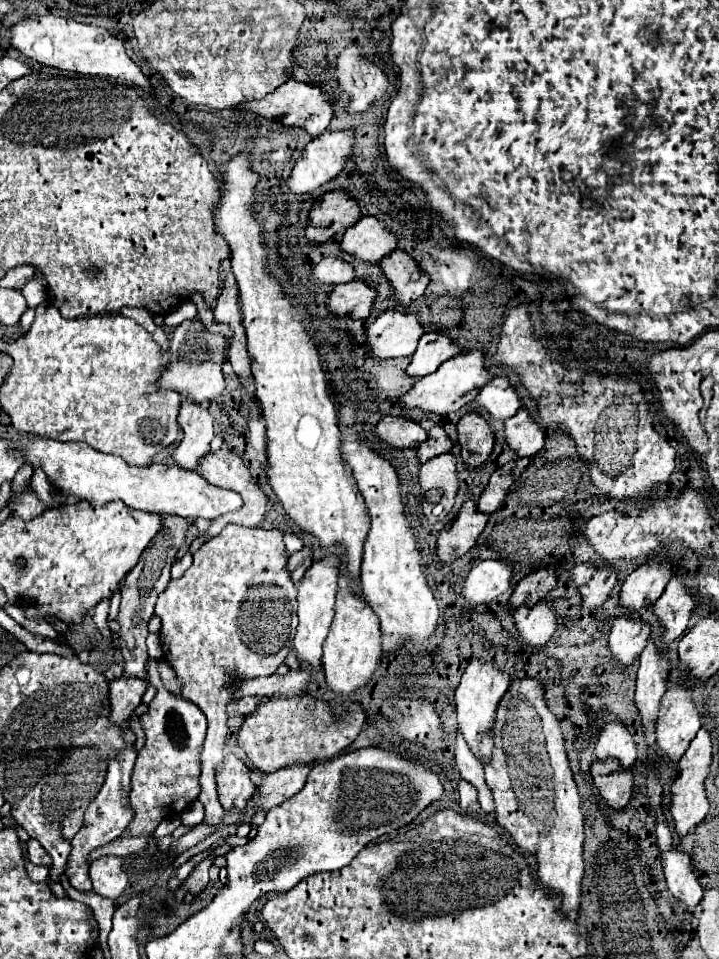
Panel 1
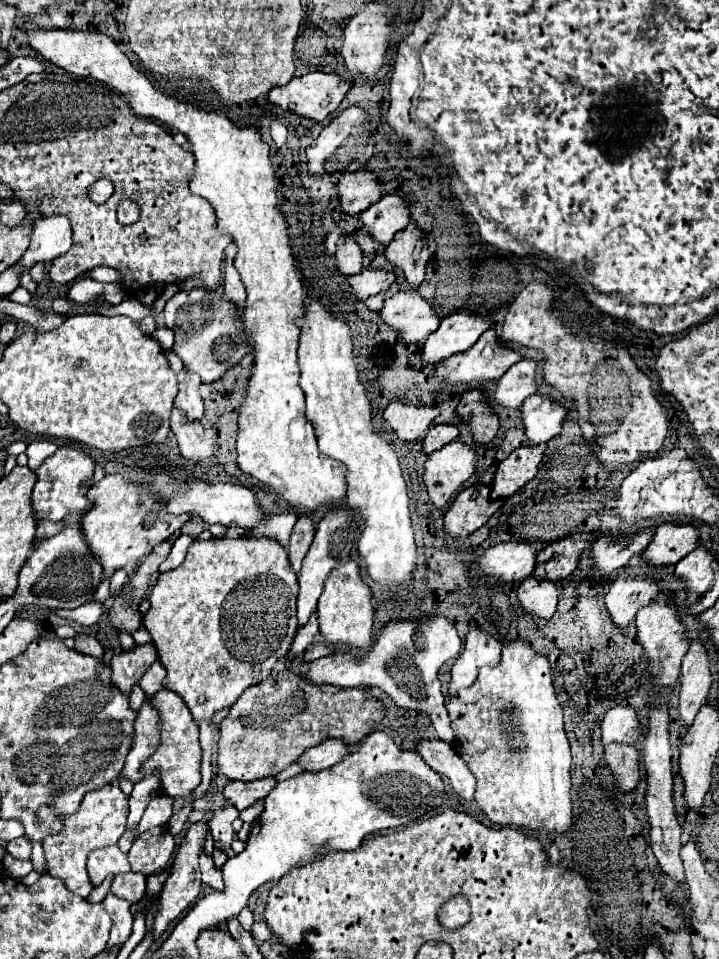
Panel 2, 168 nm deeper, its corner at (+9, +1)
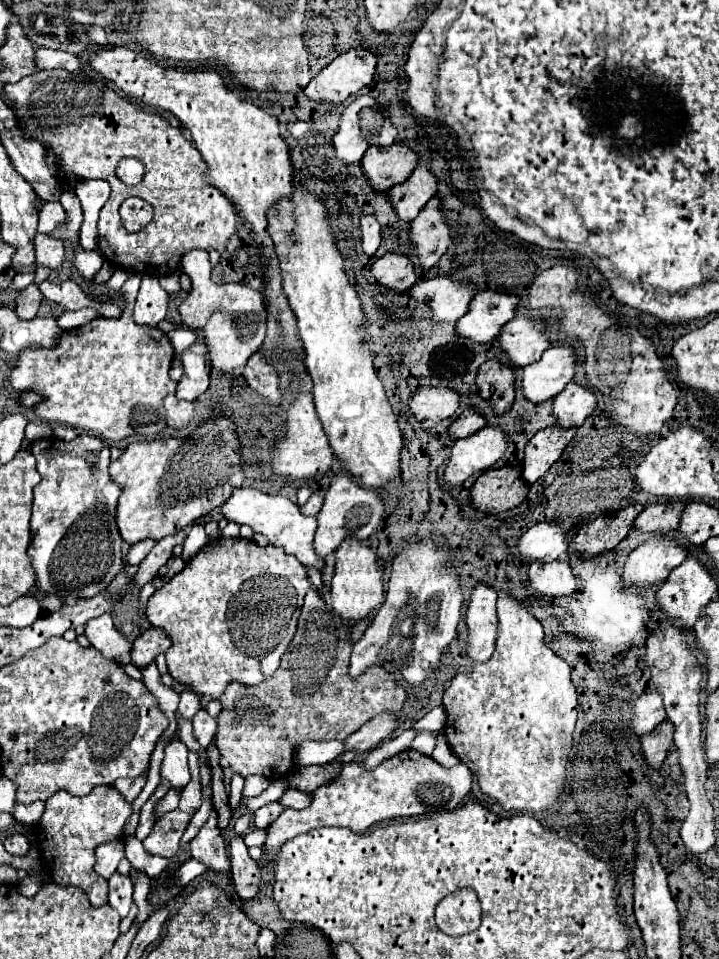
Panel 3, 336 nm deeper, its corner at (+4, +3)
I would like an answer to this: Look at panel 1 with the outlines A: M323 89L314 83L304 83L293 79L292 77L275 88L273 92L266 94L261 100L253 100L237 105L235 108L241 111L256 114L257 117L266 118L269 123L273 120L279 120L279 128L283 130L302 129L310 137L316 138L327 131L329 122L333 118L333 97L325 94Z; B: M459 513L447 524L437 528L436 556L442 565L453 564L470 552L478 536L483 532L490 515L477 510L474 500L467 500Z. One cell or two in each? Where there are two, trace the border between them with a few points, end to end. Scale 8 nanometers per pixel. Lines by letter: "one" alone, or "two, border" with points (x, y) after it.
A: one
B: one

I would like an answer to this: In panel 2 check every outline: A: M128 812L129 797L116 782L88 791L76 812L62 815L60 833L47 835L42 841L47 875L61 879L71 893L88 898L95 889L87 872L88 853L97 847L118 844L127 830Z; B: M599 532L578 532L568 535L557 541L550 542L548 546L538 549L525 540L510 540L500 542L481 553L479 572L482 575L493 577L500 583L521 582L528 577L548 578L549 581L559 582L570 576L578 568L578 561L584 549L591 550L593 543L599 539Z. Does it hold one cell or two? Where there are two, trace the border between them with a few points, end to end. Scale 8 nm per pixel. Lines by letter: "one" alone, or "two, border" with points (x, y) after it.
A: one
B: two, border (539, 549), (536, 553), (535, 566), (531, 572), (532, 575)

